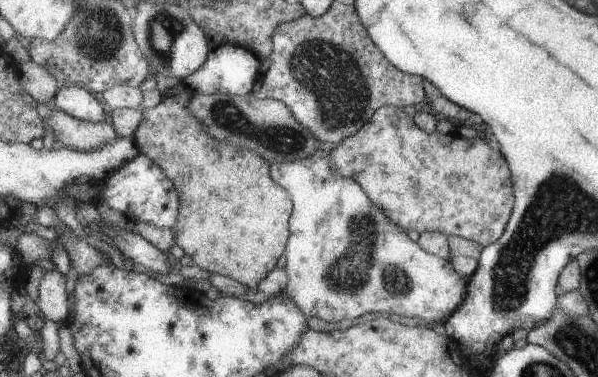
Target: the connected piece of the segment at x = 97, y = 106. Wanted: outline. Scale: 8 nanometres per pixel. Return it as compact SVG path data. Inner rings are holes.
M61 86L53 106L72 117L91 123L103 123L109 115L105 113L103 103L91 91L76 86Z

